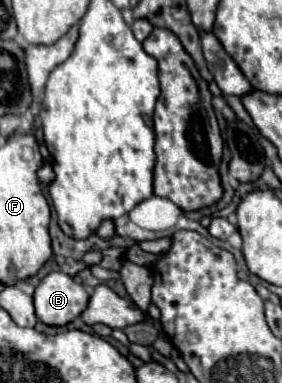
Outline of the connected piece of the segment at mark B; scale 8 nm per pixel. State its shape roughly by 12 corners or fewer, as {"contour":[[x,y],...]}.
{"contour":[[64,272],[34,292],[38,320],[64,326],[88,304],[86,288]]}

